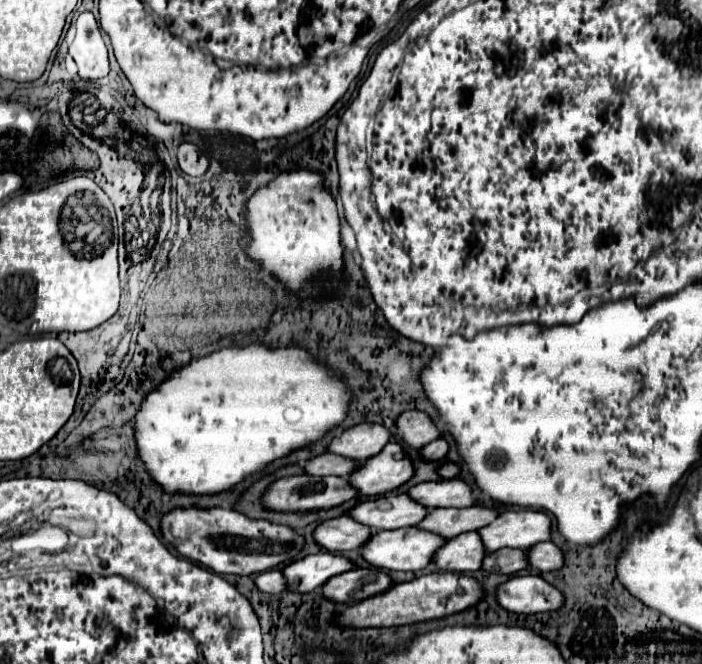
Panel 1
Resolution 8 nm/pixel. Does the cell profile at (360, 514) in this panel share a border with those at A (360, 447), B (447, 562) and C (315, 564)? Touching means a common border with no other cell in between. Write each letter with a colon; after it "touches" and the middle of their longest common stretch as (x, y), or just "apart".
A: apart
B: apart
C: apart

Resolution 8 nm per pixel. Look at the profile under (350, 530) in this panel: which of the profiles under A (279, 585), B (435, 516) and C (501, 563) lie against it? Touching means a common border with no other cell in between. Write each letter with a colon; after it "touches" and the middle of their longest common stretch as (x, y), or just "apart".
A: apart
B: apart
C: apart

